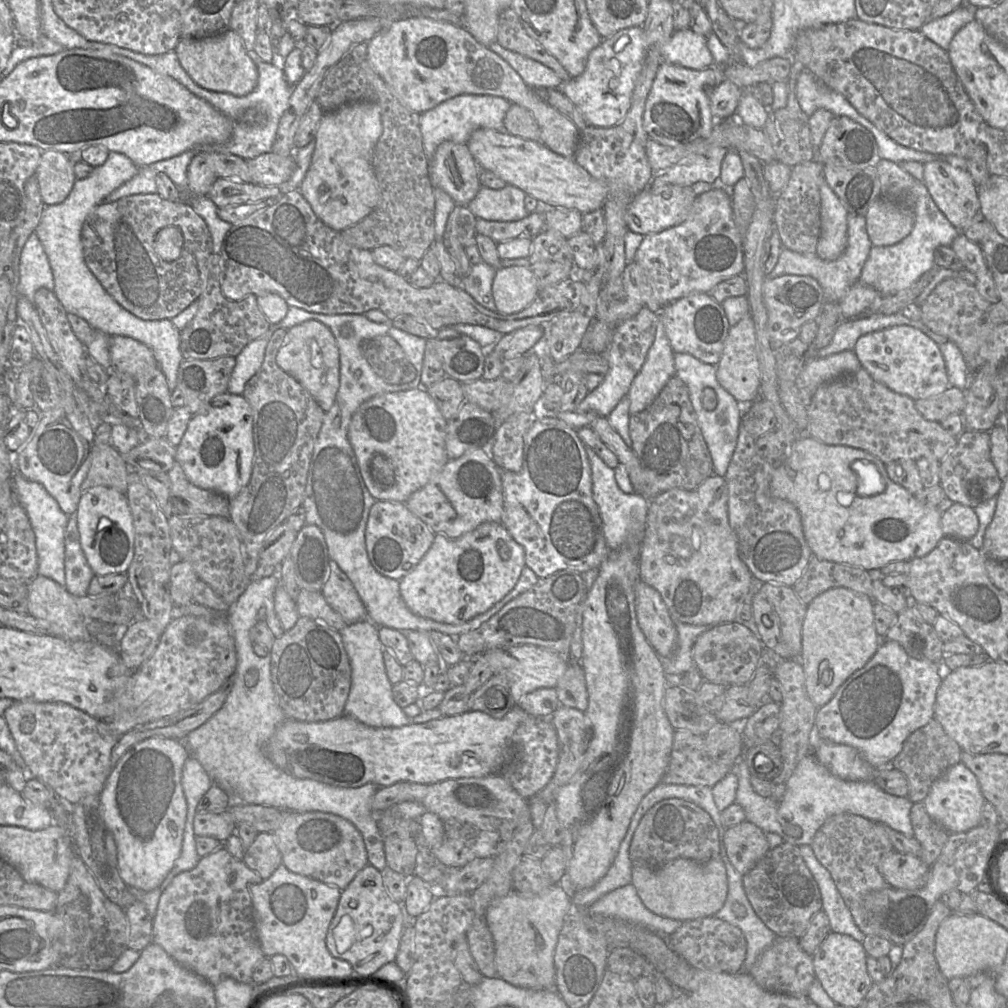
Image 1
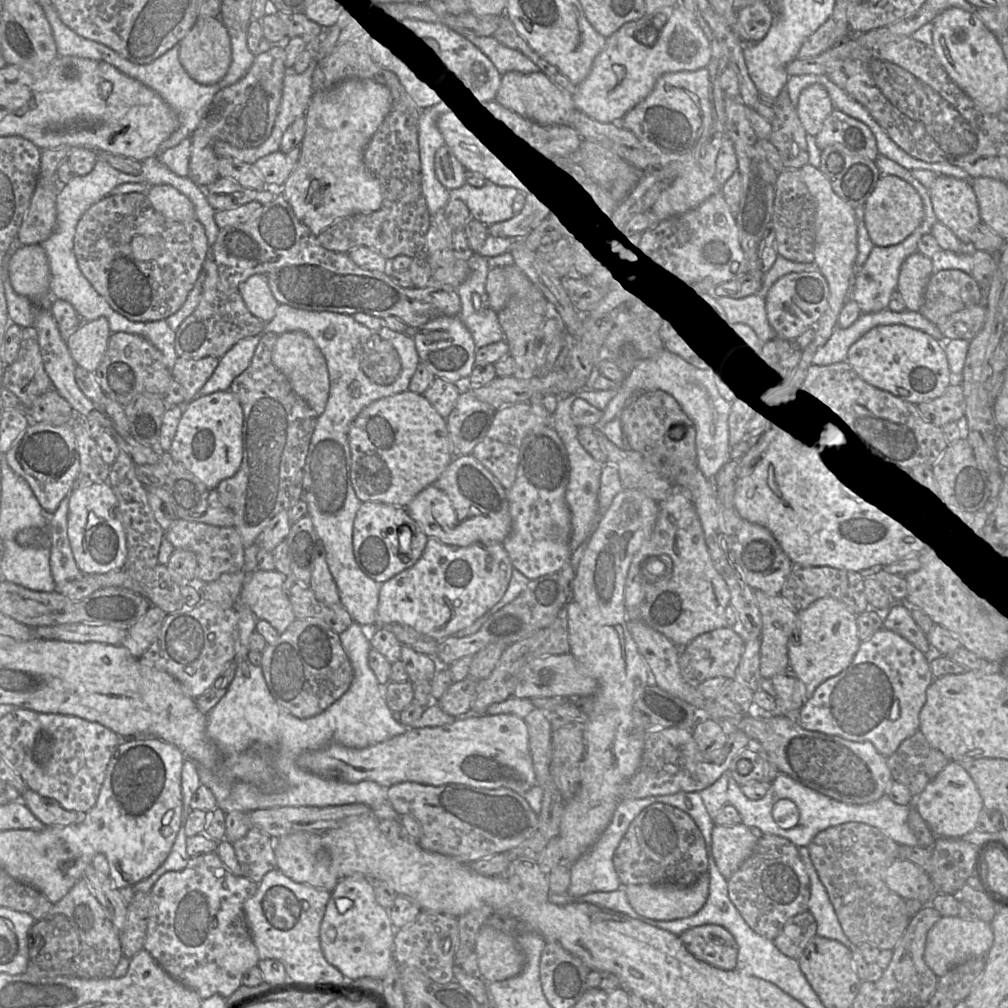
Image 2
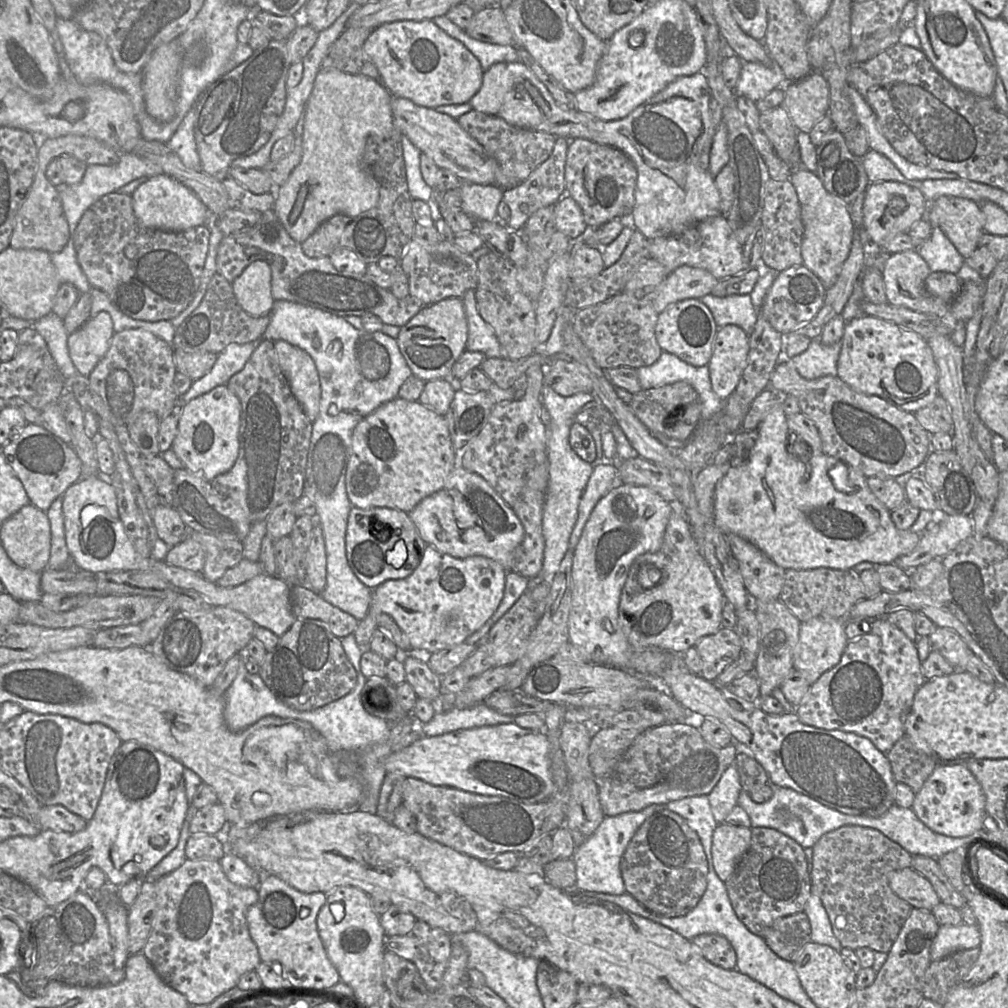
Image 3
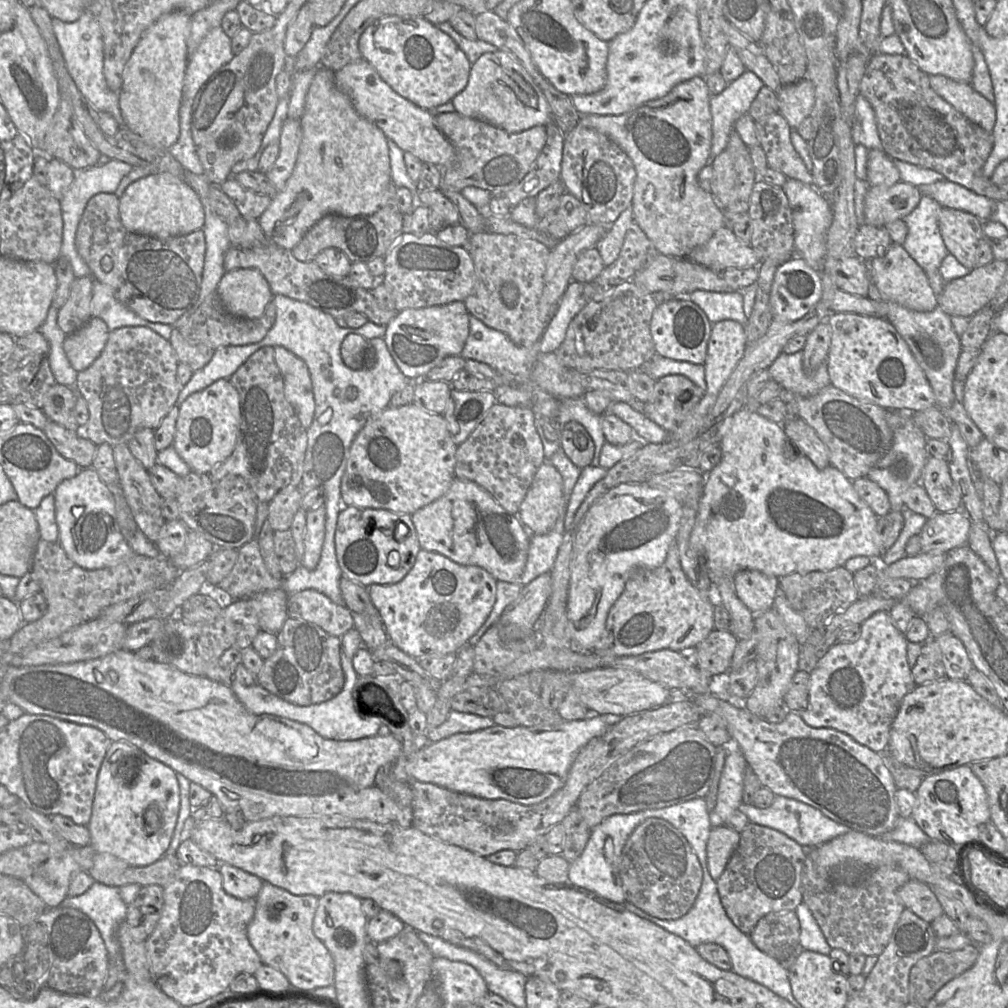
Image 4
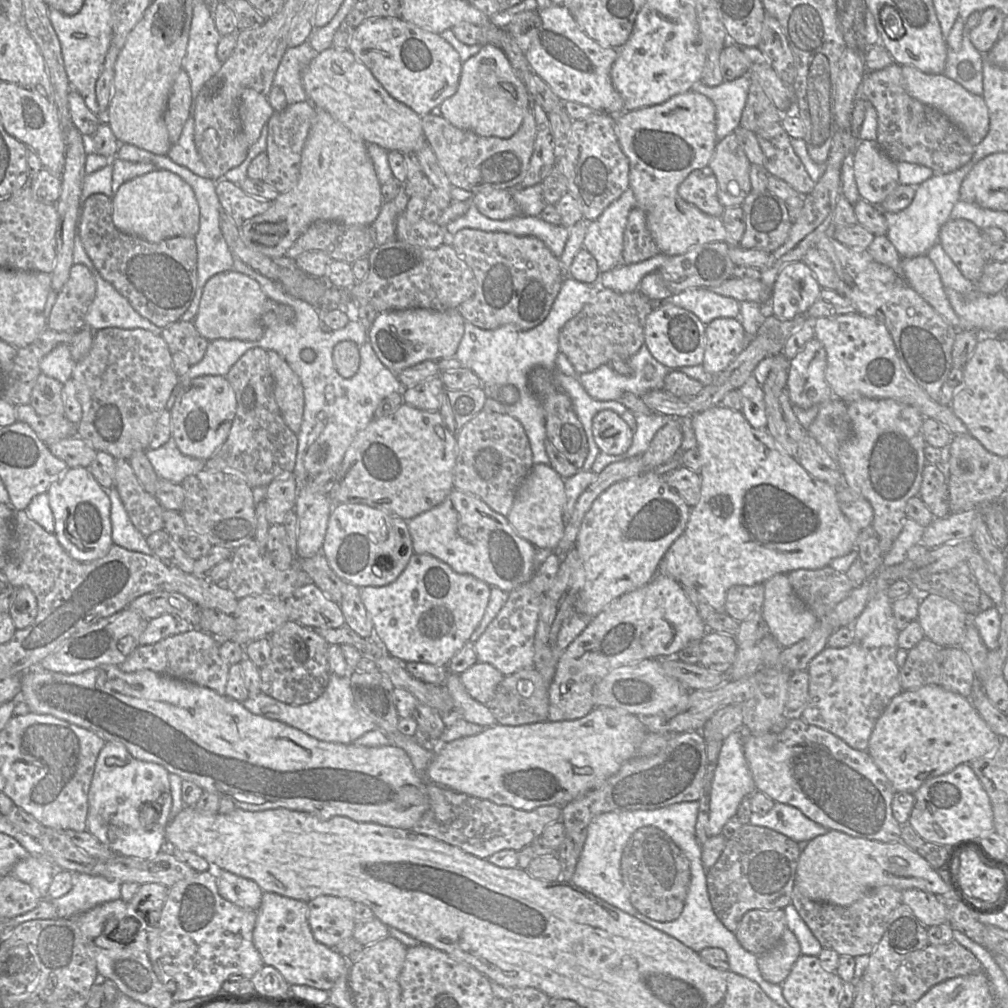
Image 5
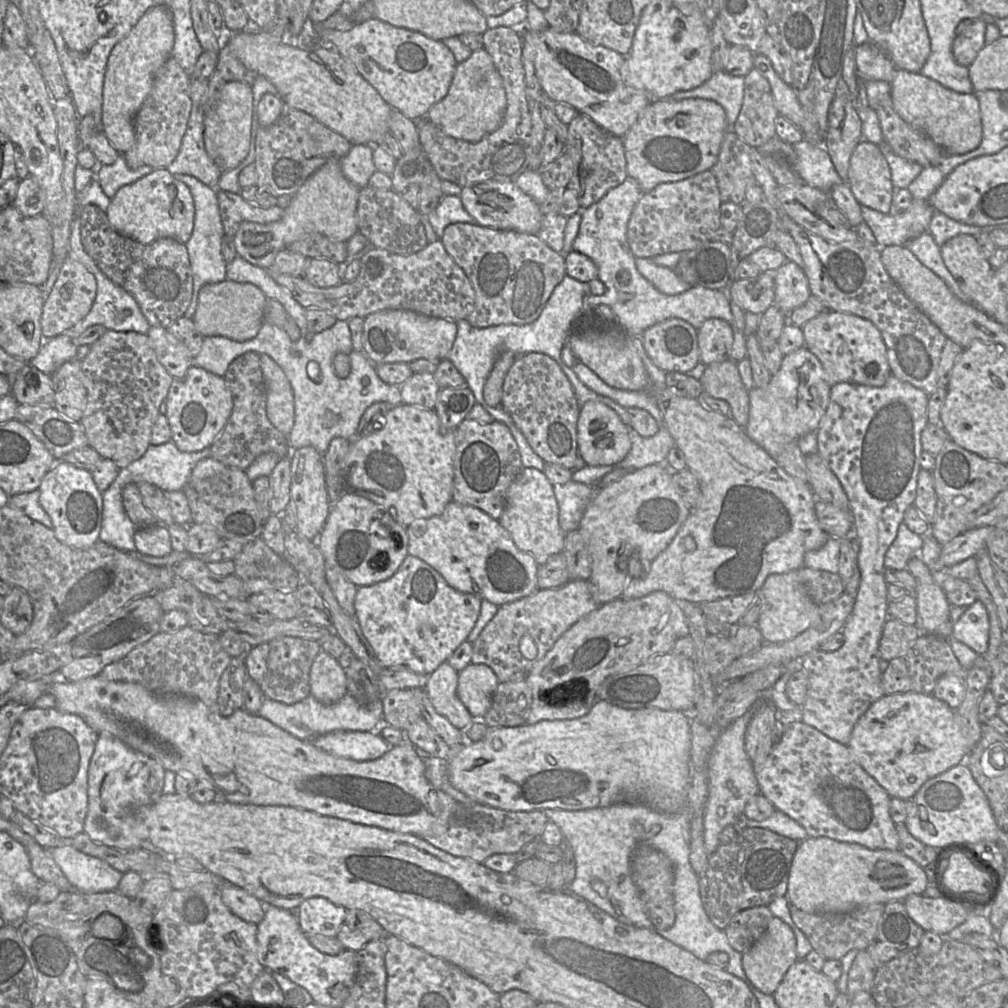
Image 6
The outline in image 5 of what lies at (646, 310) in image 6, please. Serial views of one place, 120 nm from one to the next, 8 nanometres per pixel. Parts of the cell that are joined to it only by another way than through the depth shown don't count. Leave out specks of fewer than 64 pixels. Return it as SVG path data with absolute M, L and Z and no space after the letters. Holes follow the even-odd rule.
M629 187L594 221L588 222L583 248L596 259L601 274L623 264L623 241L628 216L636 206ZM704 287L685 289L666 298L661 303L670 303L694 313L704 325L716 318L739 319L740 316L739 301Z

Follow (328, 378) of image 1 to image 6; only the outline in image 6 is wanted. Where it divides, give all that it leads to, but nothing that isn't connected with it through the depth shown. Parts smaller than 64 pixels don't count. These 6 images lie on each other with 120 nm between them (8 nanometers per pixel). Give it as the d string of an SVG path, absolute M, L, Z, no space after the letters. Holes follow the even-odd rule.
M260 354L266 386L267 417L275 428L289 435L294 426L294 394L282 368L267 354Z

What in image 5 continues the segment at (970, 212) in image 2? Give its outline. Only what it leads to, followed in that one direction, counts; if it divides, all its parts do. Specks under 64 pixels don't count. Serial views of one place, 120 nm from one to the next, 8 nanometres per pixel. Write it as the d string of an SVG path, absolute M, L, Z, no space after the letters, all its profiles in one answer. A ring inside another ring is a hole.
M949 219L940 230L939 243L963 276L976 283L987 264L981 254L981 229L966 219Z

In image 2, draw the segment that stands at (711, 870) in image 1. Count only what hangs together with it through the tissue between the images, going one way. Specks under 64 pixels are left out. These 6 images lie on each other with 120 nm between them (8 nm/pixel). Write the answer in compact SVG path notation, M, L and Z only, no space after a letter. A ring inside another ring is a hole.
M709 873L702 874L698 880L687 887L669 883L639 884L622 887L626 891L629 903L640 915L661 921L687 918L697 913L706 903L709 896Z

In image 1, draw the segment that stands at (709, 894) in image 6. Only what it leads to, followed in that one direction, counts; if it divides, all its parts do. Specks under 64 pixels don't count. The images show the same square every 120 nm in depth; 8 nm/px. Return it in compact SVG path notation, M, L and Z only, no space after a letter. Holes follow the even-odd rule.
M785 842L770 848L743 876L743 887L757 916L777 937L799 939L808 929L812 917L822 909L820 890L799 846Z

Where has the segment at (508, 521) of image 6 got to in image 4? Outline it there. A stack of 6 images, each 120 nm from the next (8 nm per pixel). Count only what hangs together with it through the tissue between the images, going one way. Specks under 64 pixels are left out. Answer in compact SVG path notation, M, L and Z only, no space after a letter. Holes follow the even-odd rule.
M545 460L535 473L517 516L530 534L543 535L554 527L562 507L562 476Z

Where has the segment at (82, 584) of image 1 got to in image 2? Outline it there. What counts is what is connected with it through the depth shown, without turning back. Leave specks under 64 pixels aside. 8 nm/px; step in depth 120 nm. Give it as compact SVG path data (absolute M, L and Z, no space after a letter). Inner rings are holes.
M72 491L60 502L57 510L49 516L50 569L56 585L63 585L81 577L70 547L67 522L68 505Z

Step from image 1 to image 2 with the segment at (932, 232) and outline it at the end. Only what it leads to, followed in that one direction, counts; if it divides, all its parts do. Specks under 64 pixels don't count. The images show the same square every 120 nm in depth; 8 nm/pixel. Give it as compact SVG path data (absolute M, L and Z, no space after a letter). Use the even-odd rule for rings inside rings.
M880 154L874 160L874 164L878 168L881 176L898 177L910 184L915 189L923 203L924 218L919 227L916 228L902 242L888 247L874 246L871 249L865 263L856 272L849 298L857 302L862 313L875 312L888 307L891 295L896 291L897 288L897 282L902 263L908 256L918 252L919 240L922 236L930 234L933 225L937 222L937 217L930 199L929 189L927 189L917 179L915 179L909 170Z

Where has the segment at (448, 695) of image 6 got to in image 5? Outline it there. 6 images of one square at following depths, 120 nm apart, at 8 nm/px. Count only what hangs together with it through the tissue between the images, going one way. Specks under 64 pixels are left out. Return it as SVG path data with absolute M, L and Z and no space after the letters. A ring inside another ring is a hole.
M449 673L444 684L454 703L454 715L487 728L496 725L496 719L486 705L474 700L465 690L458 674Z

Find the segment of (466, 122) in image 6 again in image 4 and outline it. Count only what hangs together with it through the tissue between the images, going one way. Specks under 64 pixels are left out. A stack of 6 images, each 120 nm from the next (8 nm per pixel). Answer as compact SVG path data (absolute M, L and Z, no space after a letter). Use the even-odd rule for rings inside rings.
M500 50L484 53L472 64L467 86L451 103L455 112L488 122L509 133L553 122L550 105L539 85L517 60Z

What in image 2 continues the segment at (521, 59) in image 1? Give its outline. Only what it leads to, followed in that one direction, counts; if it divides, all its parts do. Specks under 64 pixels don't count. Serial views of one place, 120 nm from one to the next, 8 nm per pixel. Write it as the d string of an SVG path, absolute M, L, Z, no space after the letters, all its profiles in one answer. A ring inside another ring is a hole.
M462 36L486 55L501 75L511 71L523 74L540 71L529 58L517 50L502 45L494 36Z

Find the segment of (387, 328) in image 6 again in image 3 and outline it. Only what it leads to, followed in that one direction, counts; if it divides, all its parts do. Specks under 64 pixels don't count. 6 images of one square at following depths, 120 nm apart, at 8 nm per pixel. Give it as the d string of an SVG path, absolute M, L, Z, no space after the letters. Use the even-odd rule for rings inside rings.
M452 297L425 306L406 325L401 327L396 341L412 374L424 382L428 382L450 377L453 365L466 350L467 339L468 322L463 301L461 298Z

